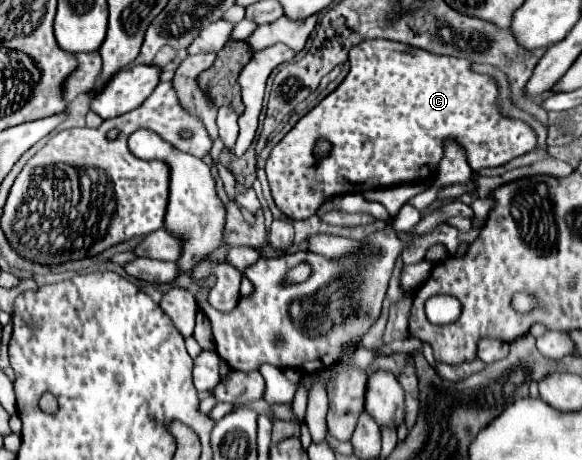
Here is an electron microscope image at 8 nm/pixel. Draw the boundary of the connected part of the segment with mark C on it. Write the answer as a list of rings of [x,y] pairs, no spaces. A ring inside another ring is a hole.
[[[367,39],[349,51],[349,63],[351,71],[345,81],[297,121],[297,125],[273,147],[265,163],[275,205],[291,219],[307,219],[325,199],[345,193],[361,193],[403,183],[427,183],[437,173],[447,139],[453,139],[461,149],[467,149],[467,163],[473,171],[503,165],[535,147],[533,129],[523,121],[507,119],[499,113],[495,105],[495,81],[487,75],[473,73],[467,59],[437,57],[395,41]],[[321,139],[331,143],[331,151],[327,157],[317,159],[313,151]]]

